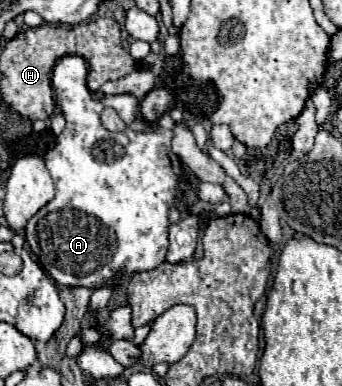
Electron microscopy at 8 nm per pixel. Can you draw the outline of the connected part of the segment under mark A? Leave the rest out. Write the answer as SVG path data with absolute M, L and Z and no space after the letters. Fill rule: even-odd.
M67 55L67 57L61 57L53 67L51 85L67 125L57 137L55 147L47 151L47 155L43 157L45 167L55 181L55 197L45 207L41 207L37 215L29 219L29 223L25 225L25 237L37 259L39 259L39 253L37 253L37 241L39 241L39 249L43 257L39 259L39 265L55 279L55 283L67 285L67 287L97 289L101 285L105 287L119 271L121 273L121 277L117 277L117 287L119 287L127 283L133 273L151 271L165 261L165 253L169 245L167 229L171 225L169 209L175 203L175 189L181 173L181 163L177 155L173 155L171 151L175 121L169 117L169 113L165 113L157 121L159 125L157 131L147 131L147 133L133 131L131 123L139 115L137 111L139 99L131 93L123 93L123 95L103 97L103 101L95 101L91 97L91 91L87 89L85 79L87 79L87 63L83 57ZM103 107L113 107L119 113L119 117L127 125L125 131L115 133L115 131L107 131L101 125L99 113Z

